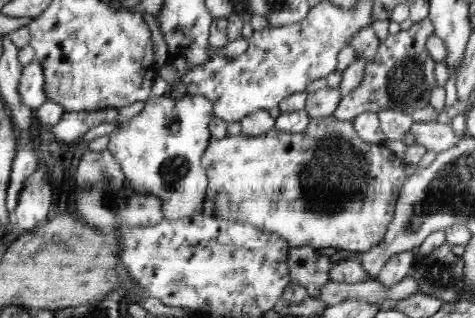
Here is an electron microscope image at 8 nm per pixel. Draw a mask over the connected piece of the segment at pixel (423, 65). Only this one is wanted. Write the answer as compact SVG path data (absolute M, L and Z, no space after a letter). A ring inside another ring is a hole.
M430 17L420 23L404 25L396 35L389 34L379 43L374 57L367 60L362 83L354 91L343 95L334 111L338 120L354 120L364 112L378 112L382 109L398 109L408 114L422 109L430 101L430 93L436 85L434 60L426 48L428 37L434 33Z

